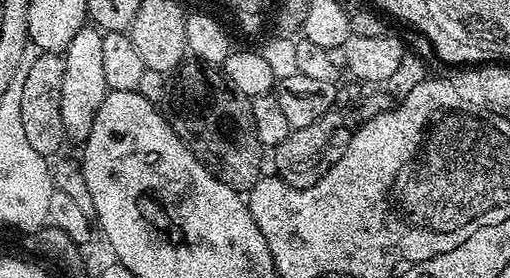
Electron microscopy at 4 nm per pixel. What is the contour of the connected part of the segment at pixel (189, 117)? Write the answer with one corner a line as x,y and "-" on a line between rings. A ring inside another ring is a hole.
183,61
169,76
166,84
164,114
170,120
171,129
209,171
233,191
248,193
257,185
262,171
264,148
256,137
256,125
252,121
251,99
240,93
217,66
201,61

